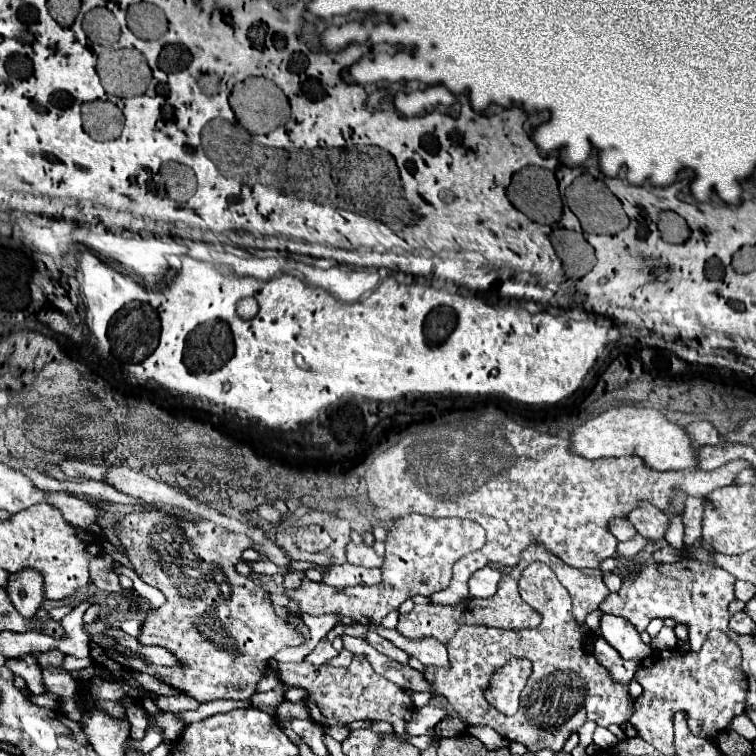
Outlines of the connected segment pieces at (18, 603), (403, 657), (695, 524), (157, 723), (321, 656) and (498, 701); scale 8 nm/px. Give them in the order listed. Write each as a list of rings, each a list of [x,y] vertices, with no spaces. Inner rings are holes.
[[[25,567],[17,573],[9,573],[5,591],[17,613],[25,619],[33,619],[41,603],[45,601],[43,575],[39,571],[33,571],[31,567]]]
[[[367,631],[365,633],[365,641],[373,647],[373,649],[377,649],[379,653],[383,653],[383,655],[387,655],[389,659],[393,659],[393,661],[397,661],[397,663],[403,663],[403,665],[409,665],[409,653],[405,653],[403,649],[399,649],[399,647],[395,647],[391,641],[387,641],[385,637],[381,637],[379,633],[375,633],[375,631]]]
[[[687,499],[683,525],[685,525],[685,547],[695,545],[701,539],[701,525],[703,525],[703,503],[701,499]]]
[[[161,711],[161,713],[155,713],[155,715],[149,713],[149,727],[161,729],[162,743],[166,744],[171,750],[181,741],[181,735],[183,735],[187,723],[177,713]]]
[[[319,641],[317,647],[305,657],[305,661],[311,665],[325,665],[333,657],[337,657],[337,651],[333,649],[331,641]]]
[[[511,659],[497,675],[493,675],[493,683],[485,697],[493,707],[497,707],[505,715],[515,715],[519,707],[519,695],[531,675],[529,659]]]

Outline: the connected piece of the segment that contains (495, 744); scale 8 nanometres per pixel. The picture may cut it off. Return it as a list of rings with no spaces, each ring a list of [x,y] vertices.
[[[469,727],[467,731],[469,731],[469,735],[477,737],[479,741],[483,741],[483,745],[487,749],[499,749],[499,747],[507,747],[509,745],[507,739],[503,739],[499,733],[495,733],[489,727]]]

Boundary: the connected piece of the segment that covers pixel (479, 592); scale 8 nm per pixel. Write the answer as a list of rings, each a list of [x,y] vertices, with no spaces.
[[[483,567],[469,579],[469,597],[471,599],[487,599],[497,591],[497,583],[501,579],[501,571],[495,567]]]

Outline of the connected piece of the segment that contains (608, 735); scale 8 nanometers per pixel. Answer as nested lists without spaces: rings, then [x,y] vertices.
[[[597,727],[597,729],[595,729],[595,735],[593,735],[593,743],[599,745],[601,749],[609,749],[609,747],[617,745],[619,739],[617,739],[609,729],[605,729],[605,727]]]

